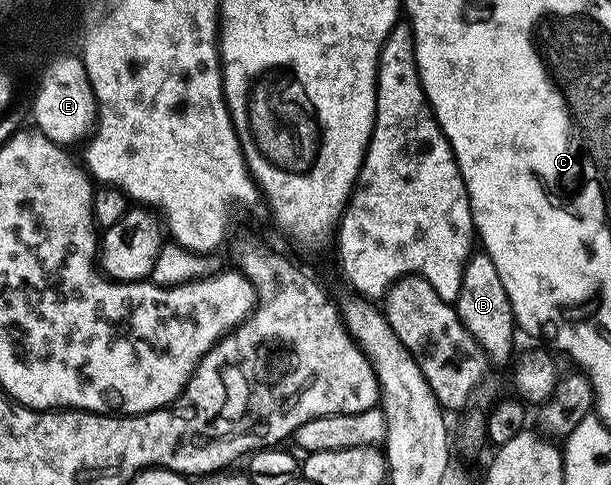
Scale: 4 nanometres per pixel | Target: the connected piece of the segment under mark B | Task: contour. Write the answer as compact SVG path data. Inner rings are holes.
M484 252L471 253L464 268L464 280L460 284L460 296L456 303L456 309L464 328L480 344L487 359L506 358L513 355L514 334L516 335L516 323L512 304L508 304L508 292L504 292L504 283L496 272L496 264Z

